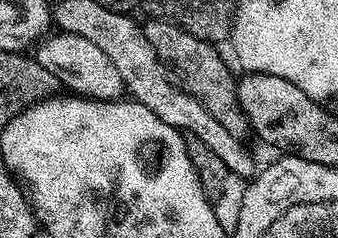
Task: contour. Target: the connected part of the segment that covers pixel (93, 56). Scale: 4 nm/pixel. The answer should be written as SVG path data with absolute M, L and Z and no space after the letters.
M58 31L57 36L49 34L36 45L35 59L43 70L47 70L57 79L58 85L65 84L70 93L90 100L121 100L125 92L123 78L119 78L119 70L115 70L115 62L95 46L95 42L87 42L87 38L79 38L70 32Z

